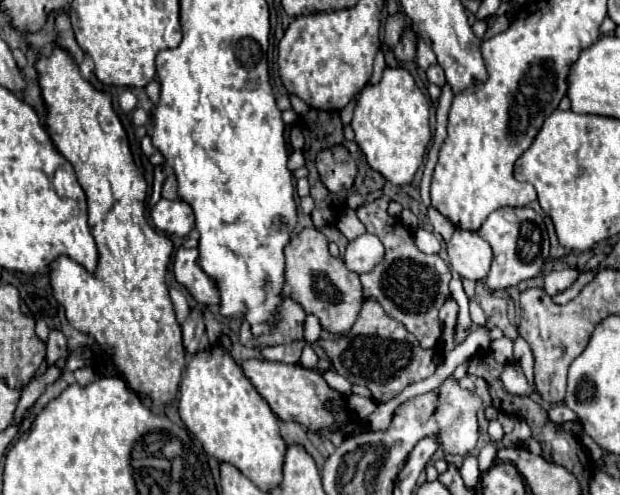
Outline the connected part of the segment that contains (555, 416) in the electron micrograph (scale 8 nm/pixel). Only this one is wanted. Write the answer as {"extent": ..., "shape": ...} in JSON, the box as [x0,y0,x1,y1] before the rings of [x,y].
{"extent":[548,404,579,424],"shape":[[[564,404],[552,406],[548,411],[548,416],[555,424],[561,424],[566,421],[579,422],[577,415]]]}

